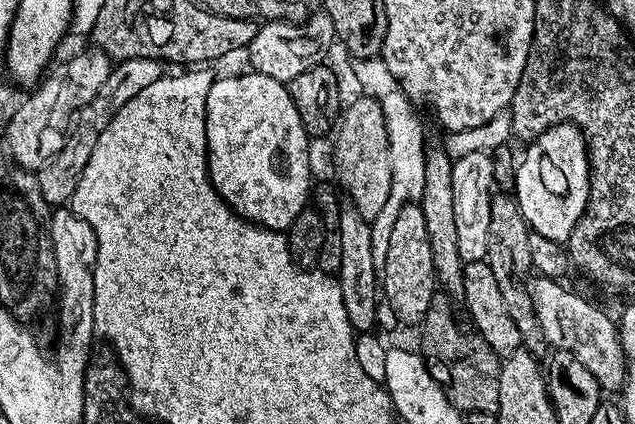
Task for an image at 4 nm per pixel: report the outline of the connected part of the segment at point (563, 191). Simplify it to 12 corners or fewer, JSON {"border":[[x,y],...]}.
{"border":[[576,125],[521,153],[513,190],[532,233],[565,243],[587,210],[591,163]]}

